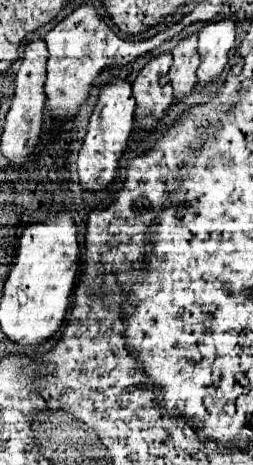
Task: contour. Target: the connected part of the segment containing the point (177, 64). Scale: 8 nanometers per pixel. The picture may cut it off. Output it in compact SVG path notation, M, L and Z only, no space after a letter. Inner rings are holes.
M195 34L187 36L173 50L173 66L169 70L169 82L177 98L189 96L195 86L195 70L199 68L199 54L195 42L197 42Z

